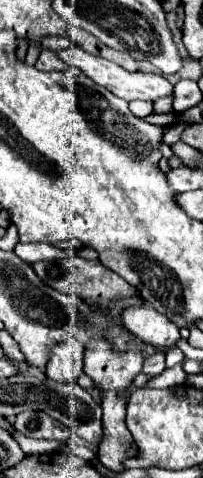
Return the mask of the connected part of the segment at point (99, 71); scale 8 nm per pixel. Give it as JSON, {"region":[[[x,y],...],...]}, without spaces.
{"region":[[[70,46],[70,48],[64,48],[64,50],[56,50],[56,54],[70,66],[76,66],[80,68],[88,78],[92,78],[98,86],[104,86],[106,90],[110,90],[112,94],[124,98],[124,100],[158,100],[160,96],[170,96],[174,90],[172,90],[172,84],[164,78],[164,76],[158,76],[158,74],[144,74],[144,72],[126,72],[122,70],[118,64],[106,60],[106,58],[100,58],[100,56],[92,56],[88,52],[84,52],[82,48],[78,46]]]}

